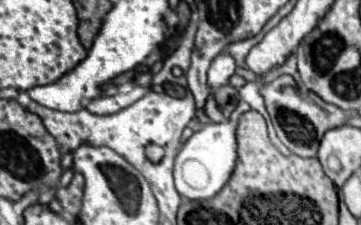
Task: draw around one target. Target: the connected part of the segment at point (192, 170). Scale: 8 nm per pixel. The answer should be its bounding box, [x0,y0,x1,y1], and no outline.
[174,102,250,200]

